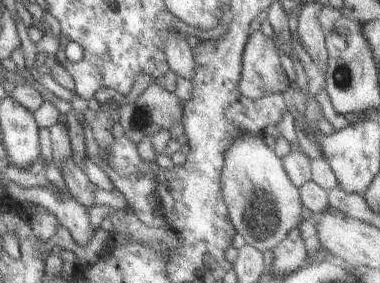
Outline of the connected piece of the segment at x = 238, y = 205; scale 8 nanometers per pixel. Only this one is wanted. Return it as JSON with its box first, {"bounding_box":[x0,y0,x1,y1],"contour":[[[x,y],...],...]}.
{"bounding_box":[223,133,302,255],"contour":[[[249,133],[241,137],[239,134],[227,157],[223,175],[224,196],[238,233],[247,243],[269,255],[298,225],[302,208],[299,188],[290,182],[282,159],[262,135]]]}

